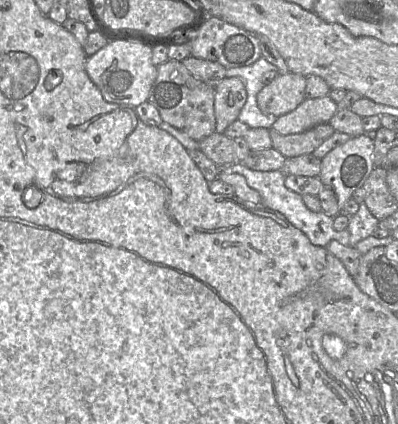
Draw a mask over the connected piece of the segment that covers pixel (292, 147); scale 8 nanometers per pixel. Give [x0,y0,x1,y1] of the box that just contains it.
[269,123,335,158]

